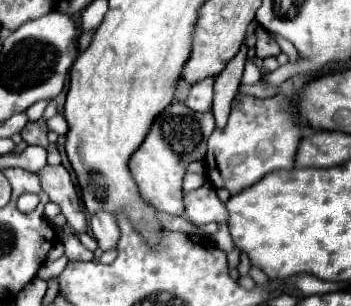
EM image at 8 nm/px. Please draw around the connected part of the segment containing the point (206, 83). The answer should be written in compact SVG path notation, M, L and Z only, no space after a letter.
M208 77L208 79L202 79L200 83L194 83L190 87L190 95L186 97L184 105L190 107L192 111L210 111L212 107L212 85L214 85L214 79Z

